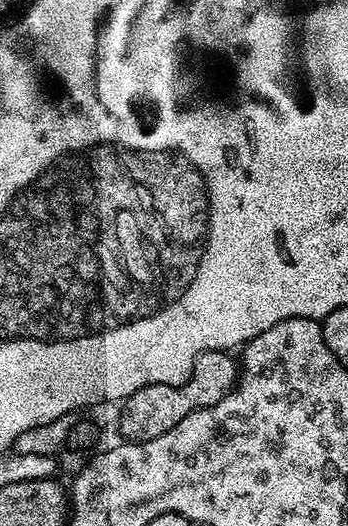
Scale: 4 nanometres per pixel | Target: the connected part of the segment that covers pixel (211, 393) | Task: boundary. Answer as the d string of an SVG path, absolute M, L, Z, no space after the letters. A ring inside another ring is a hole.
M210 349L201 353L193 363L187 380L181 385L148 385L124 398L121 409L121 433L126 442L159 439L175 423L183 423L187 415L219 403L233 388L239 372L236 362L228 352ZM125 405L125 406L124 406Z

